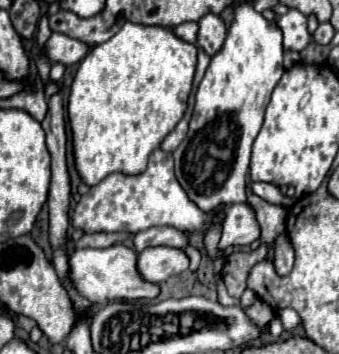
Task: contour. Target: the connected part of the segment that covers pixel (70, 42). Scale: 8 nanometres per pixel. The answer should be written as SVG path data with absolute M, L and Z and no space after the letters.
M51 33L49 41L45 43L45 57L49 63L61 61L63 65L79 63L87 55L89 47L83 41L75 41L73 37L63 37L63 33Z

